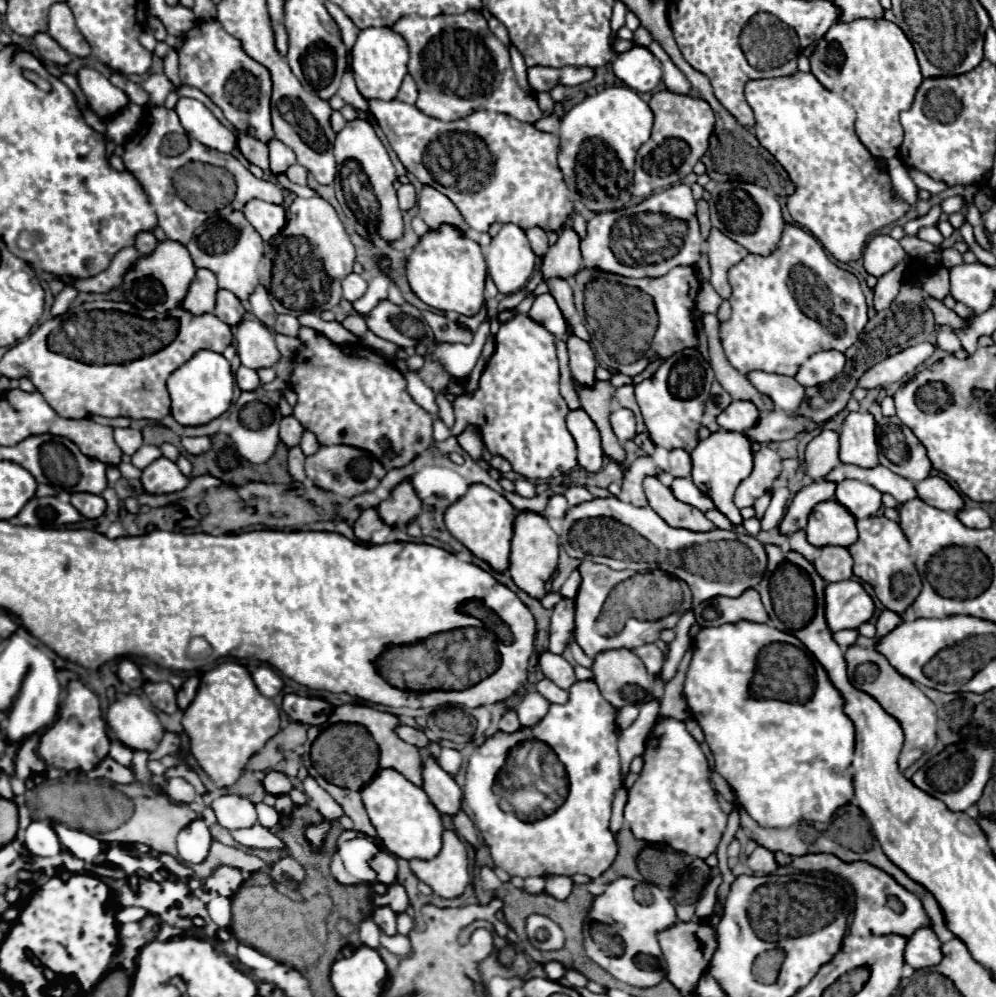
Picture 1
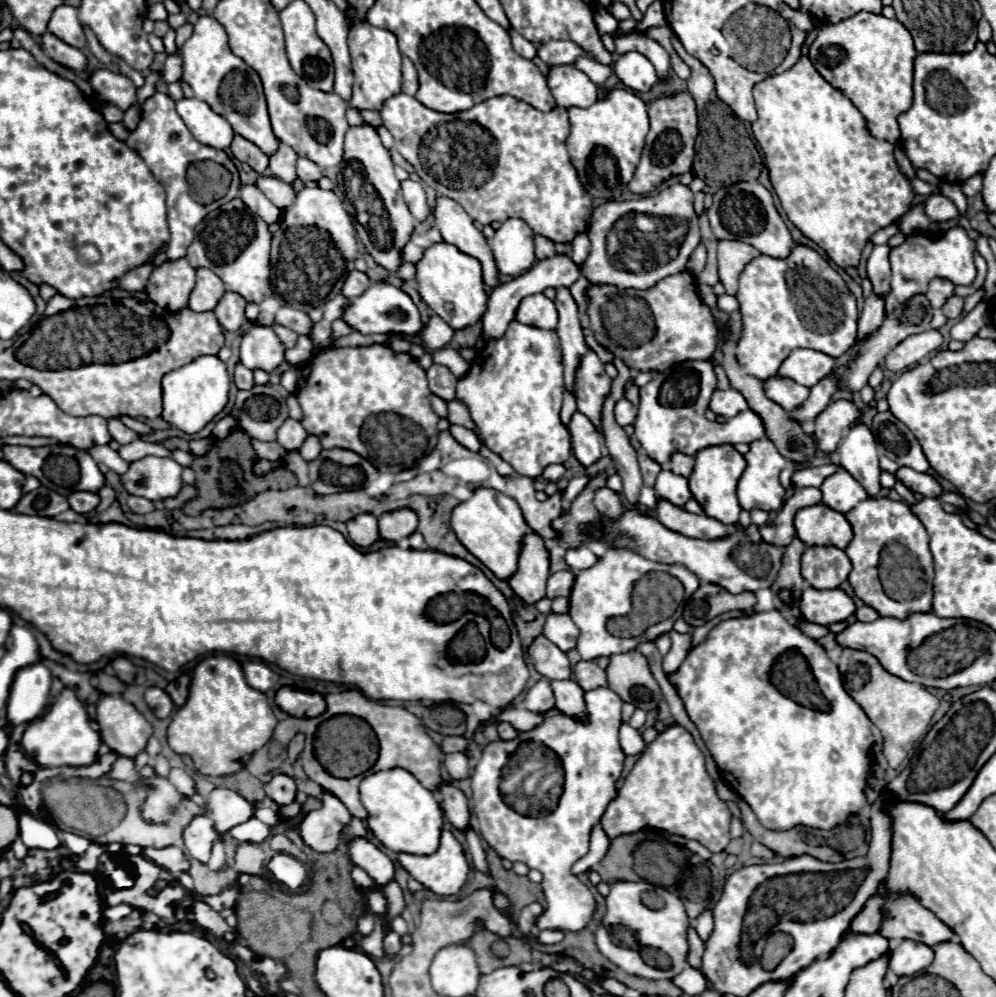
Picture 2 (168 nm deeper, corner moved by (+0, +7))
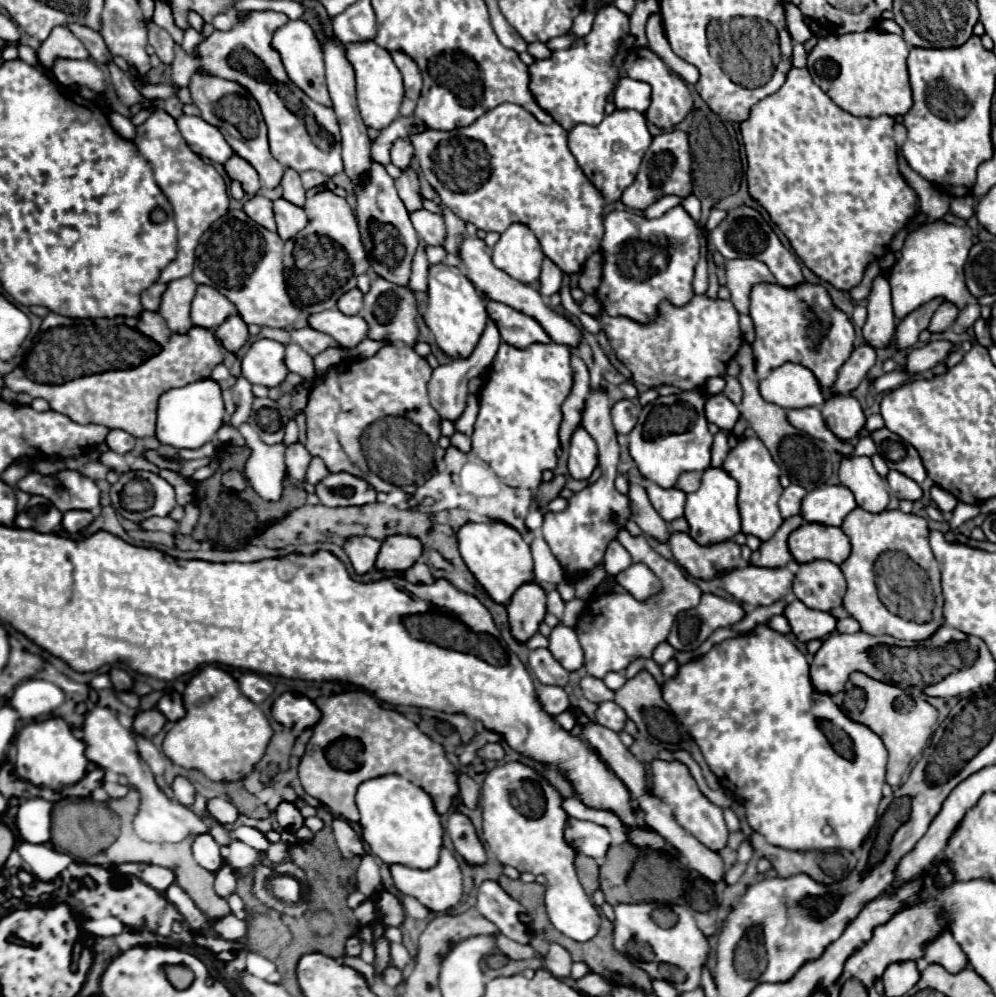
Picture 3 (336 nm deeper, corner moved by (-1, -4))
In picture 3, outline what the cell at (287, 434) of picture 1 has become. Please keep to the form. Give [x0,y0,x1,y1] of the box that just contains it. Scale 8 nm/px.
[286,443,312,483]

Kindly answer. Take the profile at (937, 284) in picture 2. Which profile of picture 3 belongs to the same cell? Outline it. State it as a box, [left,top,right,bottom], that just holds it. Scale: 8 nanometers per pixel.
[928,301,958,333]

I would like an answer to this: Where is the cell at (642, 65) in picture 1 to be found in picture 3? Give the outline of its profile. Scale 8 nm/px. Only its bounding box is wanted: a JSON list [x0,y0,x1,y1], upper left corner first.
[614,77,650,113]

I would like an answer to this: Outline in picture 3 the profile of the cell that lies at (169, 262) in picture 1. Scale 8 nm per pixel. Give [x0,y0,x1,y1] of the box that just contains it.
[158,277,198,335]

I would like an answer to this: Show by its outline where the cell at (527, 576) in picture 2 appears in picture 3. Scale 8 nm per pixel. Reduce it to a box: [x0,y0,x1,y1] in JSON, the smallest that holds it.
[506,583,546,643]

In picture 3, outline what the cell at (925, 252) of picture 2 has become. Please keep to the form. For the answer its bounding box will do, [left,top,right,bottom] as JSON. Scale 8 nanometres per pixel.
[888,219,972,319]

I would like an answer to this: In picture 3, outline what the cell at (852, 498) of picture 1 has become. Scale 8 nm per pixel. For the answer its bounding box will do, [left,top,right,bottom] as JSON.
[800,485,856,525]

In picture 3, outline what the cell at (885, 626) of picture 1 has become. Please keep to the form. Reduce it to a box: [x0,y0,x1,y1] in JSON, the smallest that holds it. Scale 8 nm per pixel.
[836,617,860,633]

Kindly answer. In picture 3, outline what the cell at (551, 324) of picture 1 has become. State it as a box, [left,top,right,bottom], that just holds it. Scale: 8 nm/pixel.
[486,297,550,349]

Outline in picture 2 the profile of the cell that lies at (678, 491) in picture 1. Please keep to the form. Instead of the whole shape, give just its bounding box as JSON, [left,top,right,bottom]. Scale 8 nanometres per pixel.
[655,470,691,506]

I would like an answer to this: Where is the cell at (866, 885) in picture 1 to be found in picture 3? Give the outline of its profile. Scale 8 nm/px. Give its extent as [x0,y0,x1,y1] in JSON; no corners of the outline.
[924,931,968,973]

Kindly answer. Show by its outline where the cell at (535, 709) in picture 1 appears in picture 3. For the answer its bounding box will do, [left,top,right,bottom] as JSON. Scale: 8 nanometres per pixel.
[538,685,570,715]

